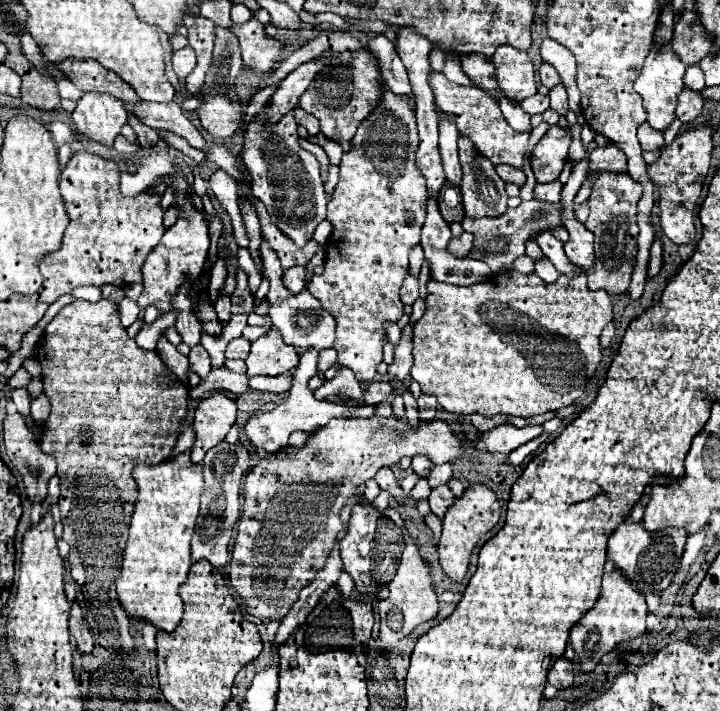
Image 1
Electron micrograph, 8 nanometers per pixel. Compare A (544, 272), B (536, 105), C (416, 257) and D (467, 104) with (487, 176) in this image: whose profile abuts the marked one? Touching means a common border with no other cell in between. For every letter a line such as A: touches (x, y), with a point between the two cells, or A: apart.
A: apart
B: apart
C: apart
D: touches (477, 151)

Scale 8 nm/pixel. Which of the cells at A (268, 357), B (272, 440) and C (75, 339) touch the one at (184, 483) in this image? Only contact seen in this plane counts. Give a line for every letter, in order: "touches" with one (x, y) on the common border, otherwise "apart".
A: apart
B: apart
C: touches (128, 533)

